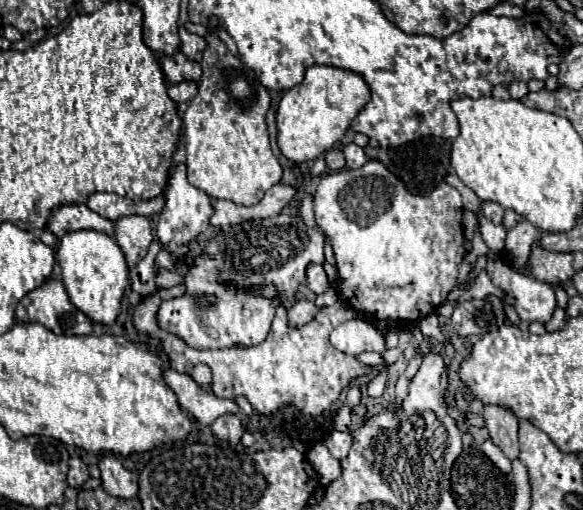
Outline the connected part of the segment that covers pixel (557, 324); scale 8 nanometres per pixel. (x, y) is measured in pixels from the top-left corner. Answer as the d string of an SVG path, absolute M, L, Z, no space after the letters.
M556 308L556 312L554 312L554 316L552 316L552 320L546 324L546 330L548 332L554 332L554 330L560 330L562 326L564 326L564 322L566 322L566 312L562 310L562 308Z

